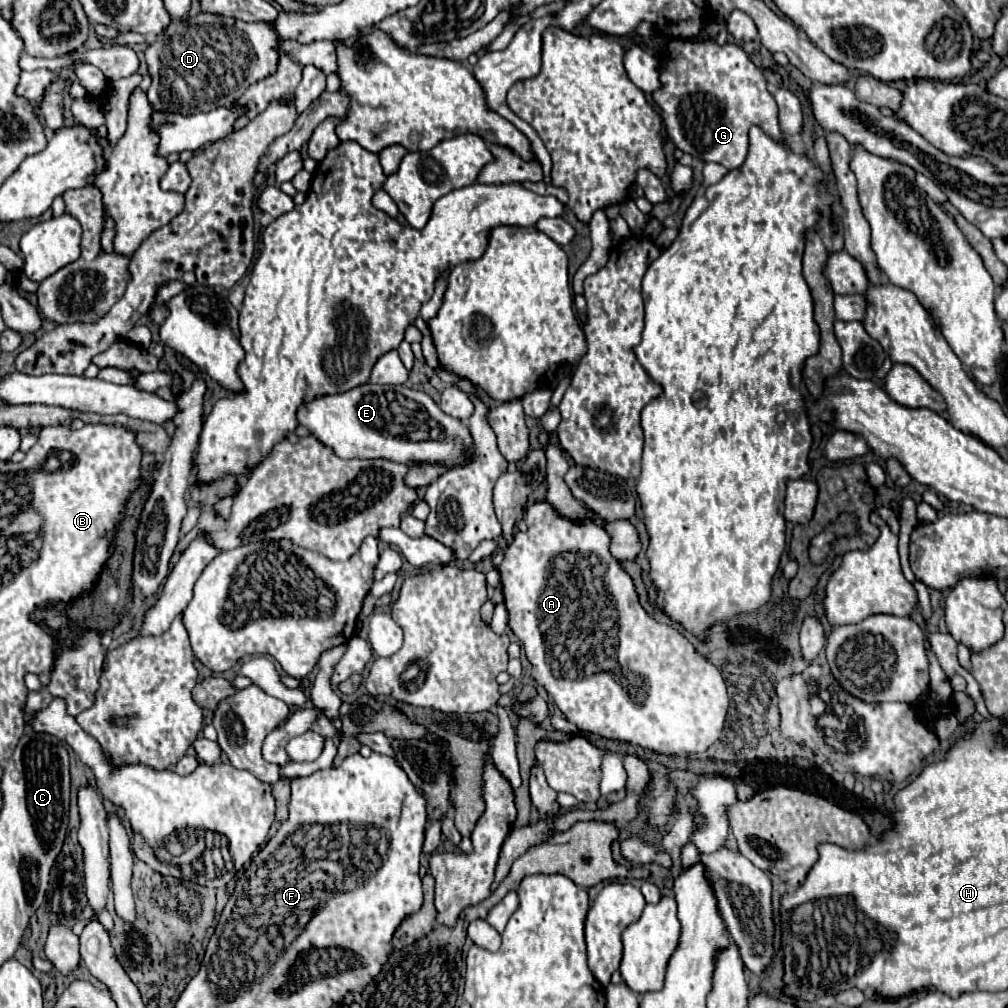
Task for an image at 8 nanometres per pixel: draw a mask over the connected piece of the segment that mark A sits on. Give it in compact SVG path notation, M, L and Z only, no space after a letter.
M547 501L531 505L525 513L525 521L529 529L525 533L515 535L511 547L505 553L503 563L499 565L499 573L501 573L503 595L505 595L505 607L509 613L509 627L515 633L515 637L523 643L525 655L529 663L533 665L531 669L533 679L553 697L555 705L563 711L567 721L571 721L585 733L595 733L599 737L627 741L631 745L639 745L659 755L681 755L681 753L707 751L721 737L725 717L727 717L727 707L729 707L727 687L725 687L725 681L719 669L711 665L709 661L705 661L679 631L675 631L671 625L657 623L655 619L651 619L645 613L645 609L639 605L639 597L635 593L631 577L623 571L621 563L609 553L609 535L605 533L605 529L593 525L593 521L583 521L581 525L565 521L563 517L557 517L557 513L553 513L553 507Z

